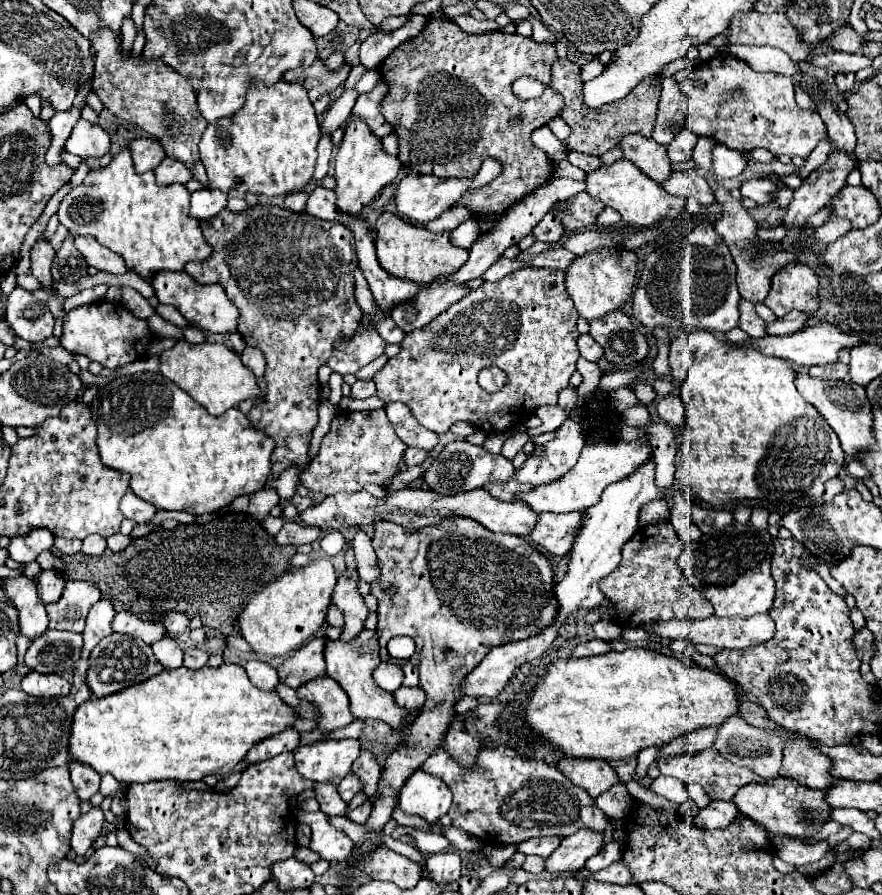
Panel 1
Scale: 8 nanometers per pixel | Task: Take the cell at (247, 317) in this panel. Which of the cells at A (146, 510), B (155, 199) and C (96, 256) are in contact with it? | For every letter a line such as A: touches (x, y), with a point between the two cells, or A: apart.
A: apart
B: touches (207, 243)
C: apart

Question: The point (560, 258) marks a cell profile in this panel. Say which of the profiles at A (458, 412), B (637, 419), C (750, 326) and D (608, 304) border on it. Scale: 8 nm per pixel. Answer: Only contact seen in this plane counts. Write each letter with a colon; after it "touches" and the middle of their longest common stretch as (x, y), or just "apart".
A: touches (545, 267)
B: apart
C: apart
D: touches (570, 263)

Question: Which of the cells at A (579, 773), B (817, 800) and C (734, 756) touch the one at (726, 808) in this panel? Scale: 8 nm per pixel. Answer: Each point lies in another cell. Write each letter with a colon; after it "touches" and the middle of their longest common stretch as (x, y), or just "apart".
A: apart
B: touches (735, 805)
C: apart

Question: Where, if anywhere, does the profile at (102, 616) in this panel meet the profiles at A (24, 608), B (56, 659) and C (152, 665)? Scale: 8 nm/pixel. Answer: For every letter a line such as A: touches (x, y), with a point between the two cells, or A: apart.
A: apart
B: touches (80, 652)
C: touches (97, 644)

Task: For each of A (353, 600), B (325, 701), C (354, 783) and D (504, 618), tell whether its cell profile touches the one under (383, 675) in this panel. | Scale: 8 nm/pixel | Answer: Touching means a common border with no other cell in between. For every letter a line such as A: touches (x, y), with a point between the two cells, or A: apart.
A: apart
B: apart
C: apart
D: touches (392, 663)

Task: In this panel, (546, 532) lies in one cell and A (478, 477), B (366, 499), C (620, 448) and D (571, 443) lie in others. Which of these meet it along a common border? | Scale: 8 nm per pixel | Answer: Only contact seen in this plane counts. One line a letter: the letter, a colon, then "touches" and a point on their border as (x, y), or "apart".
A: apart
B: touches (532, 525)
C: touches (561, 512)
D: apart

